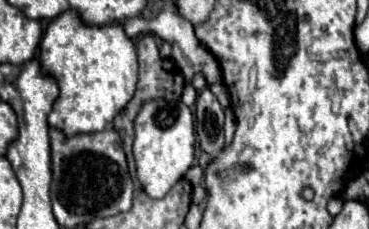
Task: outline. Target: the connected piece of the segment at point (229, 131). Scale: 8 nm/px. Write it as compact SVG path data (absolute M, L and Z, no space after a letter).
M225 109L225 147L233 141L233 133L235 133L235 117L231 109Z

